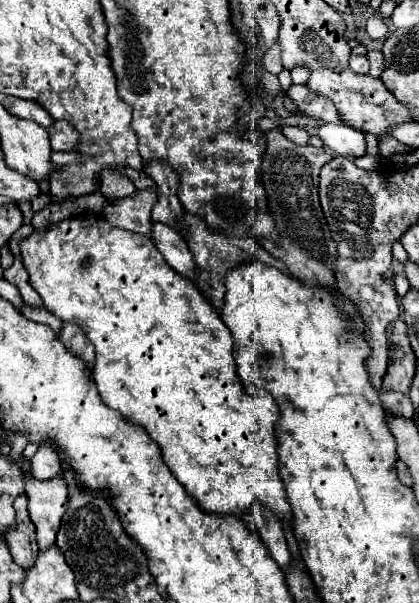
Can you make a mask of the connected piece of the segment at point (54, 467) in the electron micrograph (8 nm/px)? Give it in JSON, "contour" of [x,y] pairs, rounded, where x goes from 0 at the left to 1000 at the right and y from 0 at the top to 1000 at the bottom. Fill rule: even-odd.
{"contour":[[[100,736],[81,760],[72,763],[76,773],[76,789],[91,796],[115,796],[129,793],[143,783],[143,766],[138,766],[138,750],[119,736]]]}

